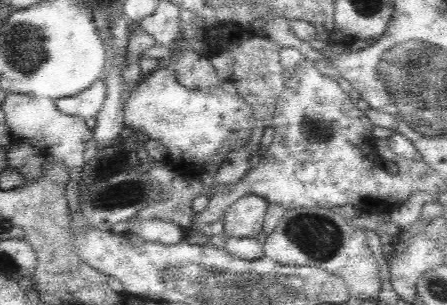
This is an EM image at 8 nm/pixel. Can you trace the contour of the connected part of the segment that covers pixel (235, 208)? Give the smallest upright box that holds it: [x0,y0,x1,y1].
[224,195,270,237]

